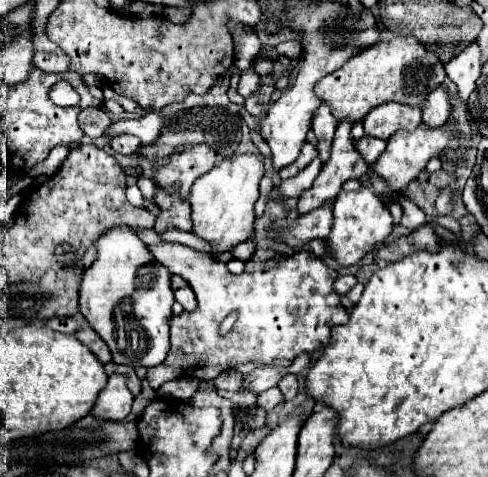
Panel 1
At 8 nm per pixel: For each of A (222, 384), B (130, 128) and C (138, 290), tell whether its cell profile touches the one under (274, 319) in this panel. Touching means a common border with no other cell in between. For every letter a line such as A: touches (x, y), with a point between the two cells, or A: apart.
A: touches (229, 369)
B: apart
C: touches (169, 345)

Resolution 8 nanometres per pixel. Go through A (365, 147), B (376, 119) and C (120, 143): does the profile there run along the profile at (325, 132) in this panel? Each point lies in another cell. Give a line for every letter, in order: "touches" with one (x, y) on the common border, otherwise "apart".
A: apart
B: apart
C: apart

